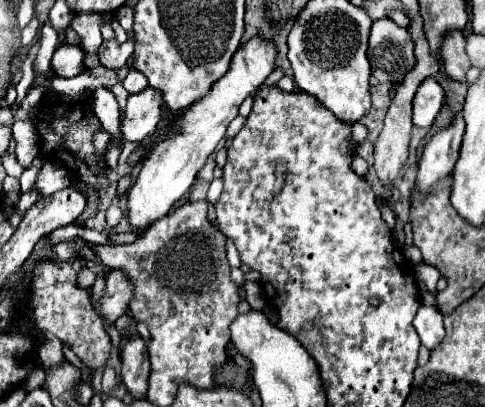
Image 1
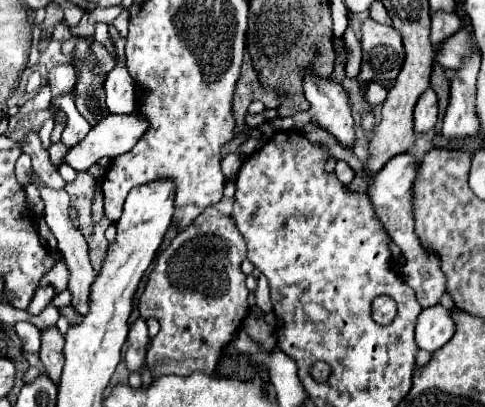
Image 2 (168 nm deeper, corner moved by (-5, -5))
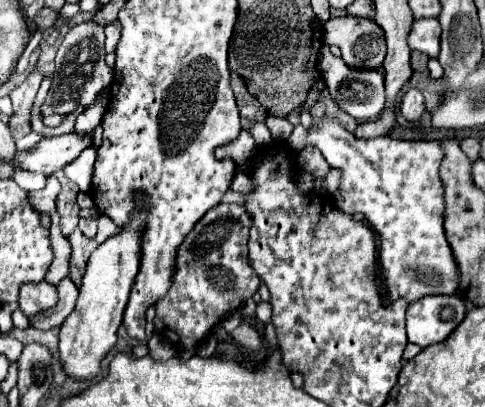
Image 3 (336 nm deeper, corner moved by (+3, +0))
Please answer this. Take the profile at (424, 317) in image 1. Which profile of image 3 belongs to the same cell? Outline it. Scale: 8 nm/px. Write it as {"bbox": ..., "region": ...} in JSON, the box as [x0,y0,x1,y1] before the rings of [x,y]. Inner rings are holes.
{"bbox":[406,296,464,348],"region":[[[424,296],[408,304],[406,332],[412,344],[426,348],[442,342],[462,320],[464,304],[460,296]]]}

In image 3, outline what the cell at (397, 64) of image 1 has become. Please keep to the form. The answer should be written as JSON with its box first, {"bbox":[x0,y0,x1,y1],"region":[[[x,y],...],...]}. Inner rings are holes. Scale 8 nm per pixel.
{"bbox":[324,18,386,68],"region":[[[330,18],[324,24],[324,42],[340,46],[342,60],[348,64],[348,68],[382,68],[386,56],[384,32],[370,18]]]}

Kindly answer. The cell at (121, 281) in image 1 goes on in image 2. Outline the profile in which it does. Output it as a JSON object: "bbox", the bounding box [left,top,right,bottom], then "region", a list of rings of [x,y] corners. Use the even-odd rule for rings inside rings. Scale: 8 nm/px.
{"bbox":[30,169,96,315],"region":[[[30,169],[30,183],[32,185],[38,185],[40,187],[40,197],[44,201],[44,219],[48,223],[48,227],[52,229],[56,241],[58,241],[58,249],[66,261],[66,267],[70,271],[70,279],[68,279],[68,291],[72,295],[72,301],[70,305],[76,309],[76,313],[80,315],[86,315],[88,313],[88,293],[90,293],[90,285],[92,285],[92,277],[96,275],[96,271],[92,269],[90,265],[90,259],[88,259],[88,245],[86,245],[86,239],[84,235],[72,225],[70,217],[68,217],[68,209],[70,209],[70,197],[68,193],[62,189],[62,191],[56,191],[56,189],[50,189],[46,185],[40,185],[40,179],[38,175]]]}

